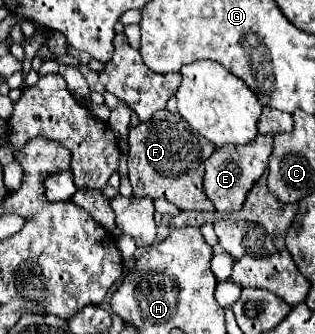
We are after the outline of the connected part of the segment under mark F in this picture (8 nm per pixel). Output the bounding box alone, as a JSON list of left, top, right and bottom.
[129,109,215,211]

